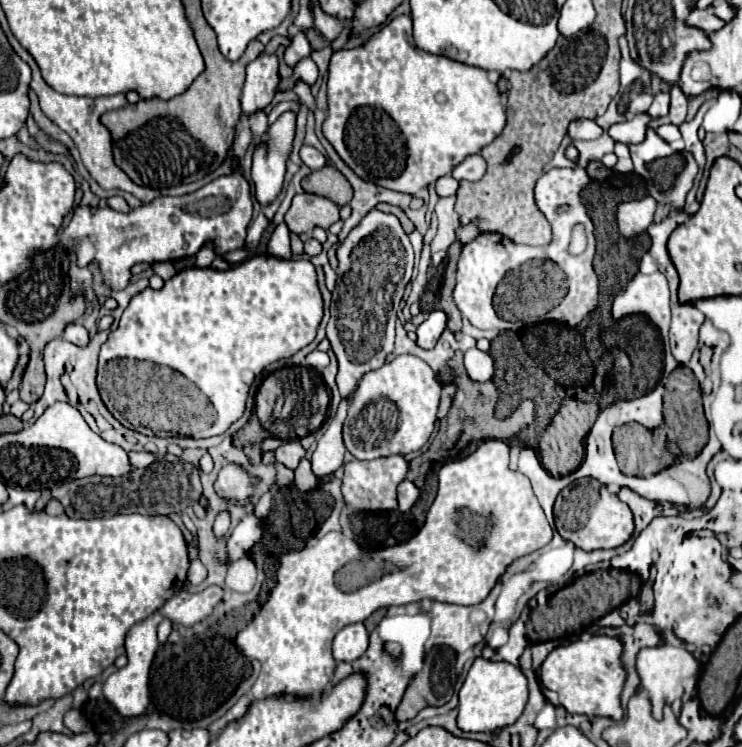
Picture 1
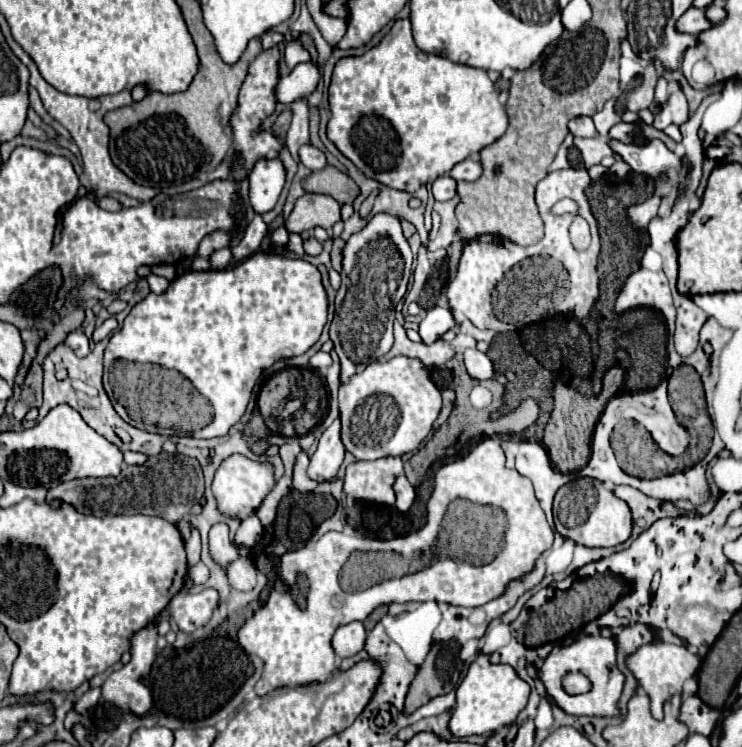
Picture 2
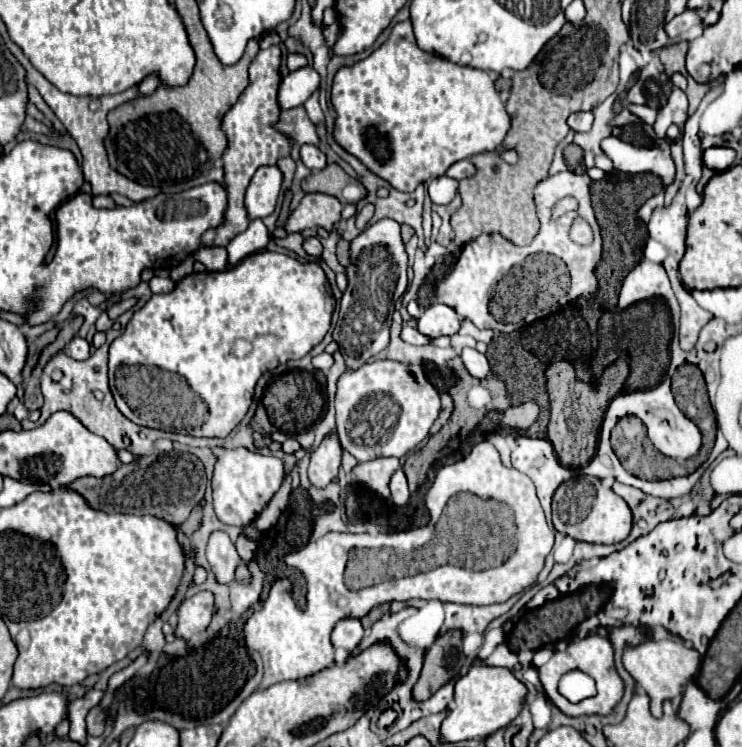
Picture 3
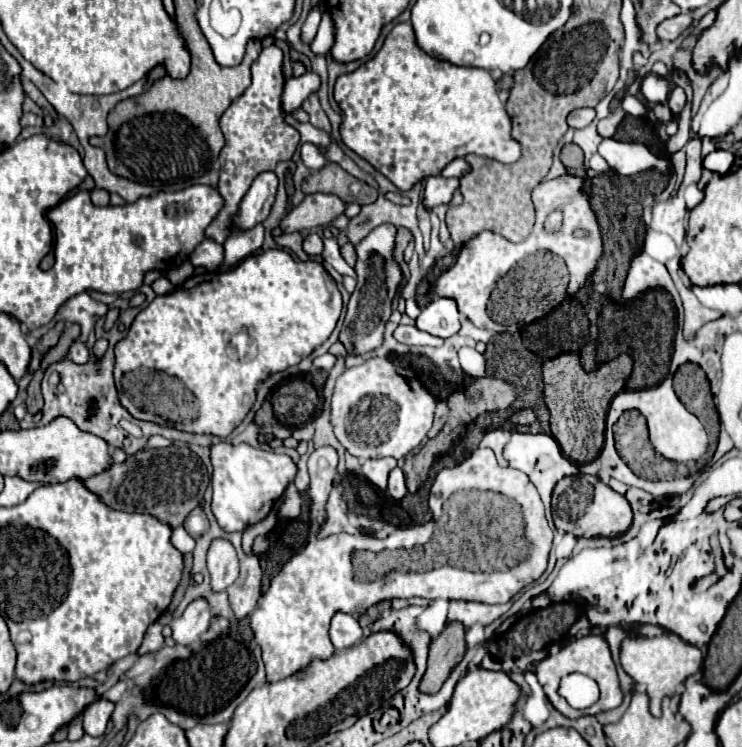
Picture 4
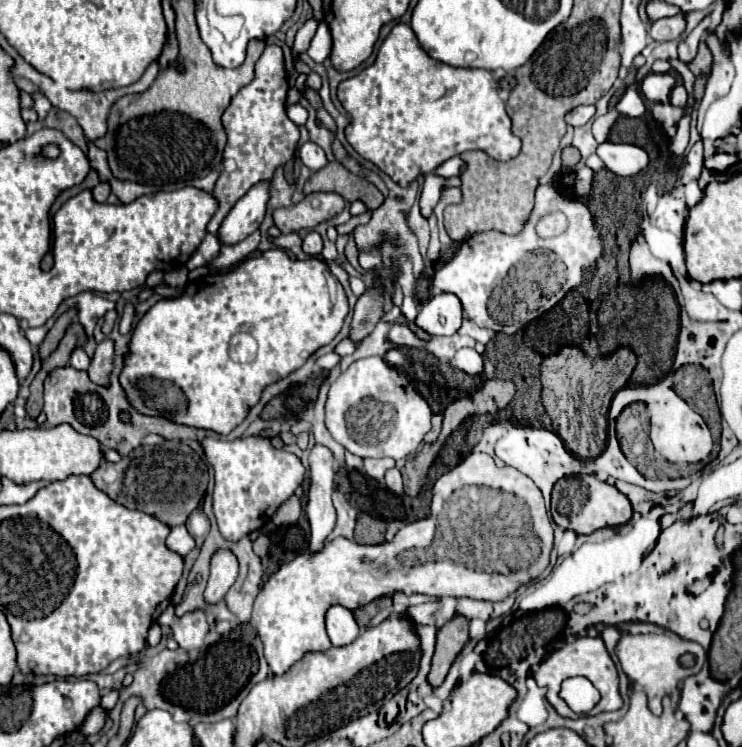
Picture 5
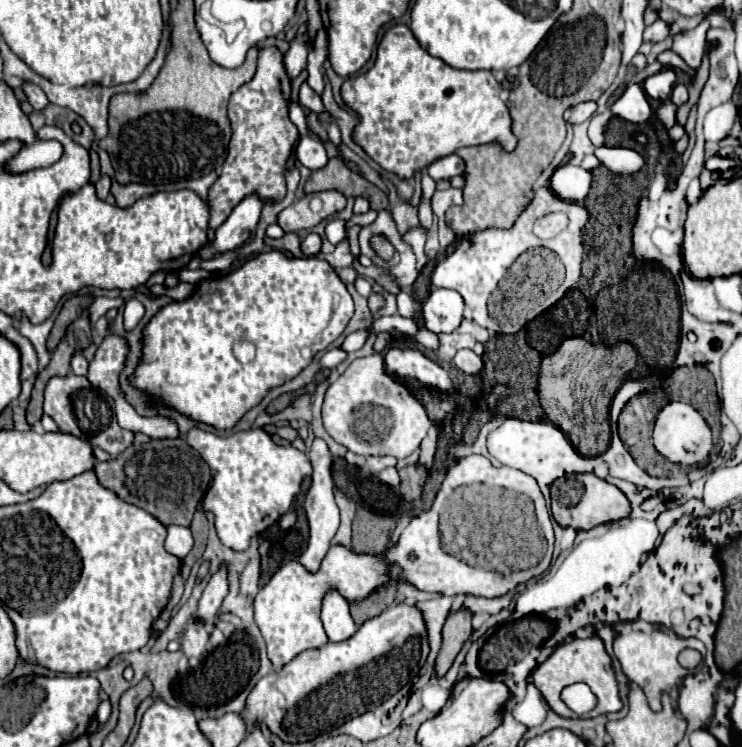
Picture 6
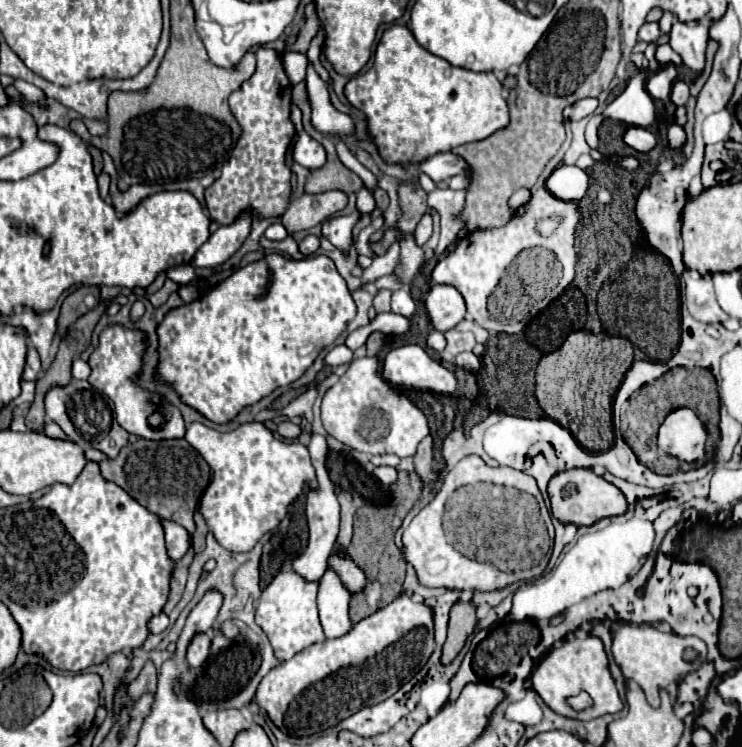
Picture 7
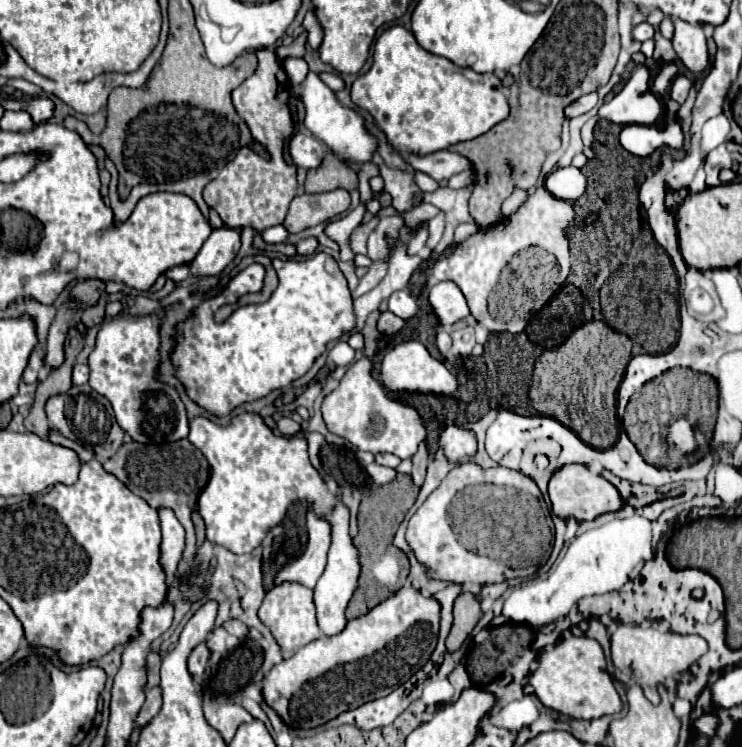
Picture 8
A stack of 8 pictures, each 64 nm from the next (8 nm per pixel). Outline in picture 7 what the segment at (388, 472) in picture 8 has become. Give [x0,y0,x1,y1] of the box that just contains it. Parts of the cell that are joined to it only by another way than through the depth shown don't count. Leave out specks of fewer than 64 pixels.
[374,466,396,484]

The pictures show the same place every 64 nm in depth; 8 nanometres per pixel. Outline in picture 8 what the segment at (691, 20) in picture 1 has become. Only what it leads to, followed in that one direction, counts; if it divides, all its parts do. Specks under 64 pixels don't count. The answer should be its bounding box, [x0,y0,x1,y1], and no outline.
[632,22,654,42]

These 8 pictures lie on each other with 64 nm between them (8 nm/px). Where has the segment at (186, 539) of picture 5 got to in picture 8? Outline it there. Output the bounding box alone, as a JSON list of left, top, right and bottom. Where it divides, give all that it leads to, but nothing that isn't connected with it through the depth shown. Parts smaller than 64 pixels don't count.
[158,508,184,590]

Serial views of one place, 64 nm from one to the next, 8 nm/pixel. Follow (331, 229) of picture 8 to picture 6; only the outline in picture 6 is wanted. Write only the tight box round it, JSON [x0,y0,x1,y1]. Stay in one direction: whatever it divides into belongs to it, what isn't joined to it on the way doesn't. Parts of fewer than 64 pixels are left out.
[325,218,346,245]

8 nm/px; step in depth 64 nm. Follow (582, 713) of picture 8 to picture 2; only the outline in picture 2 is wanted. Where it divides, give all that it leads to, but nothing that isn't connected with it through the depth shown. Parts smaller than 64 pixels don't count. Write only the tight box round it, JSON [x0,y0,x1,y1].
[540,634,624,716]

